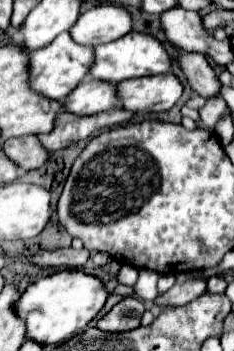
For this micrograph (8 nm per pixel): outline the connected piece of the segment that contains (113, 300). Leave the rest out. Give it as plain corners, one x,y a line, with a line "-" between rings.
110,295
107,299
104,307
102,310
98,313
98,315
89,323
89,327
96,326
97,321
103,317
103,315
106,315
119,301
123,299
120,295

